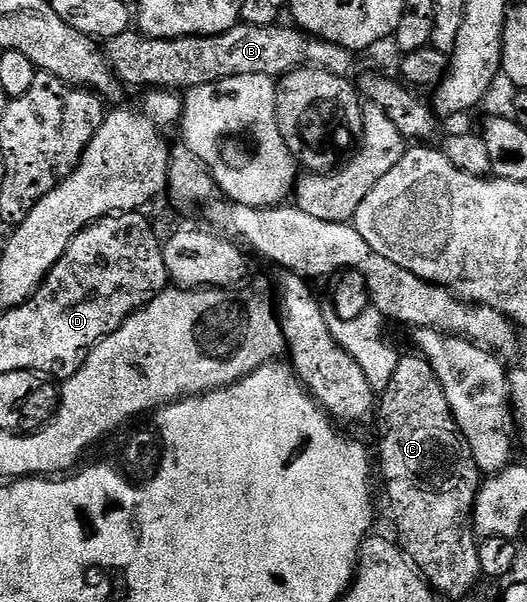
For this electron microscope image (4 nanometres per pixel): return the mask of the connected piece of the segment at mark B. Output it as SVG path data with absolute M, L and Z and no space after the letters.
M239 22L215 36L181 36L171 40L143 36L139 31L131 30L105 41L104 51L114 75L125 85L130 87L131 84L134 88L142 88L141 90L189 90L240 74L264 74L281 78L297 68L323 68L332 74L347 78L355 75L355 53L351 49L321 40L319 36L311 36L309 32L304 32L297 26L285 28L284 24L279 22L268 26L256 26Z

